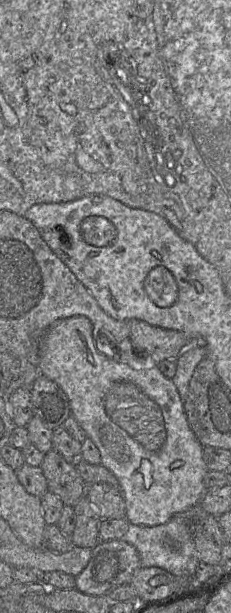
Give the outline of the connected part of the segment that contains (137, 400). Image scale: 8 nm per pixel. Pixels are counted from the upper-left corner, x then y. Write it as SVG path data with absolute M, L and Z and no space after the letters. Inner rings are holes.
M73 316L54 322L44 334L38 369L65 392L71 415L85 431L86 438L90 438L99 450L100 464L118 480L125 501L125 518L130 524L162 525L175 515L198 507L207 491L204 478L209 471L203 458L203 446L189 426L173 380L164 376L158 365L133 369L109 359L95 346L92 322L85 316Z

